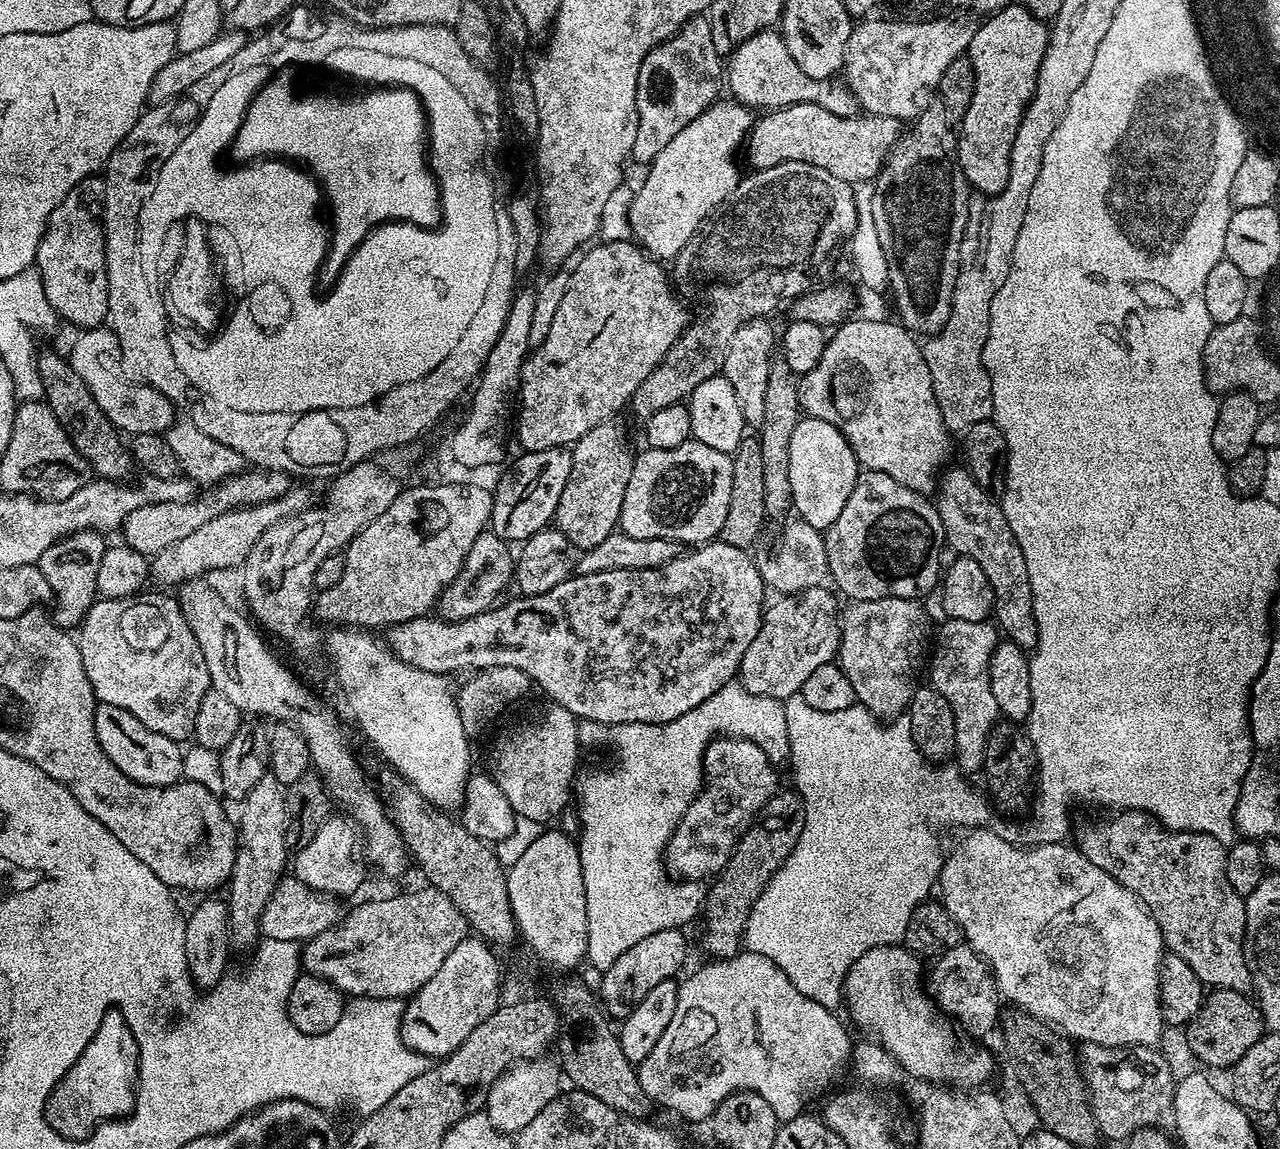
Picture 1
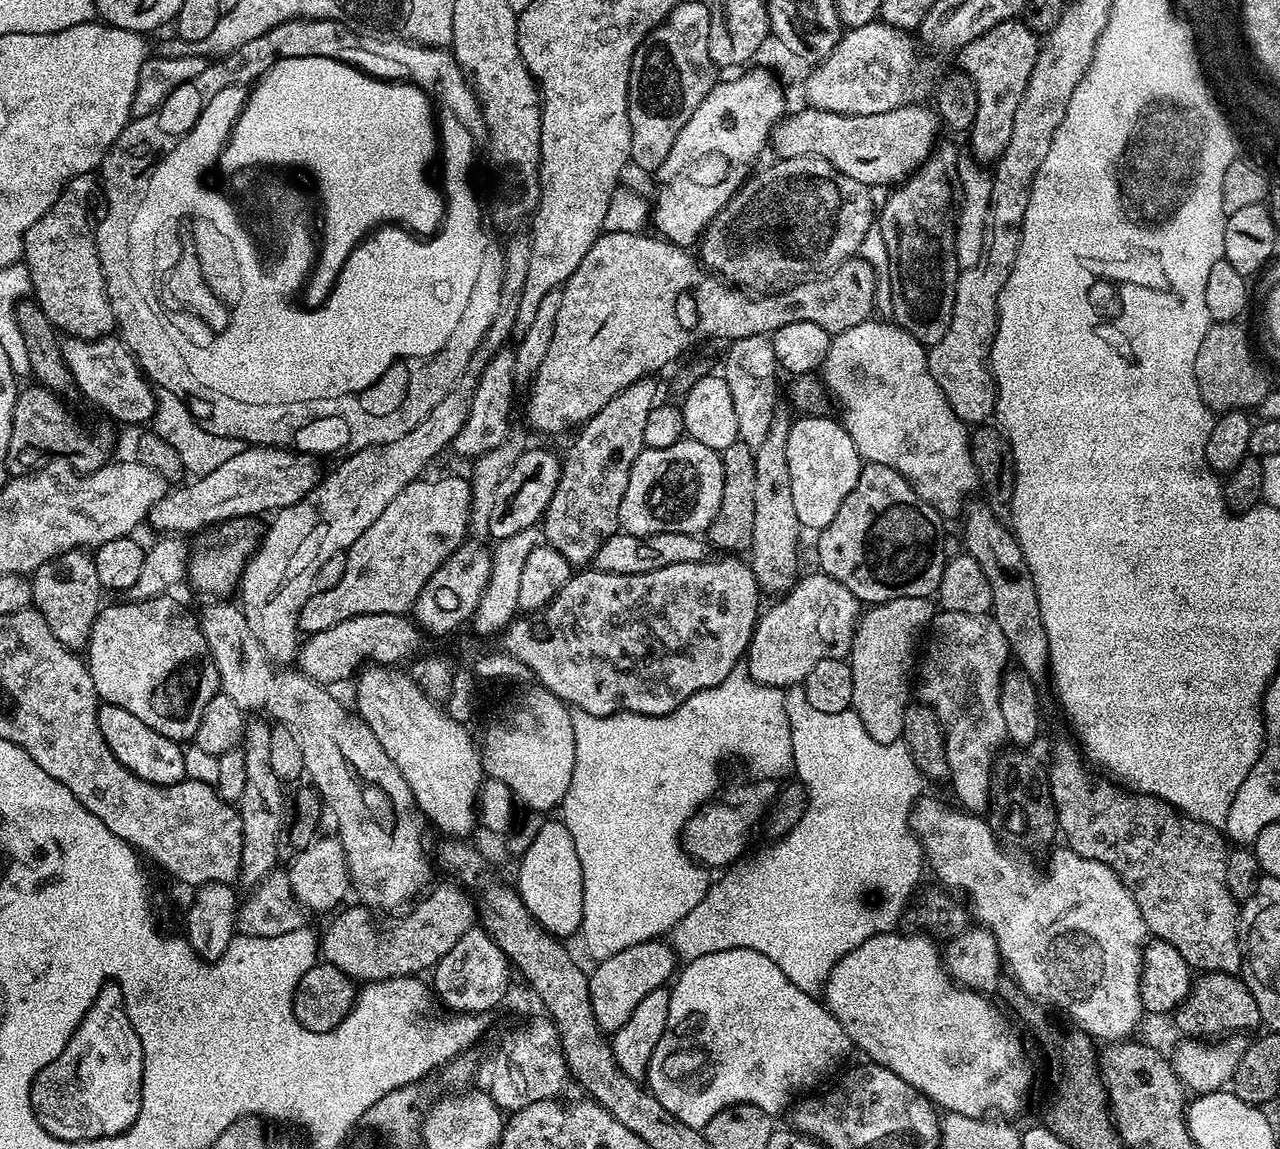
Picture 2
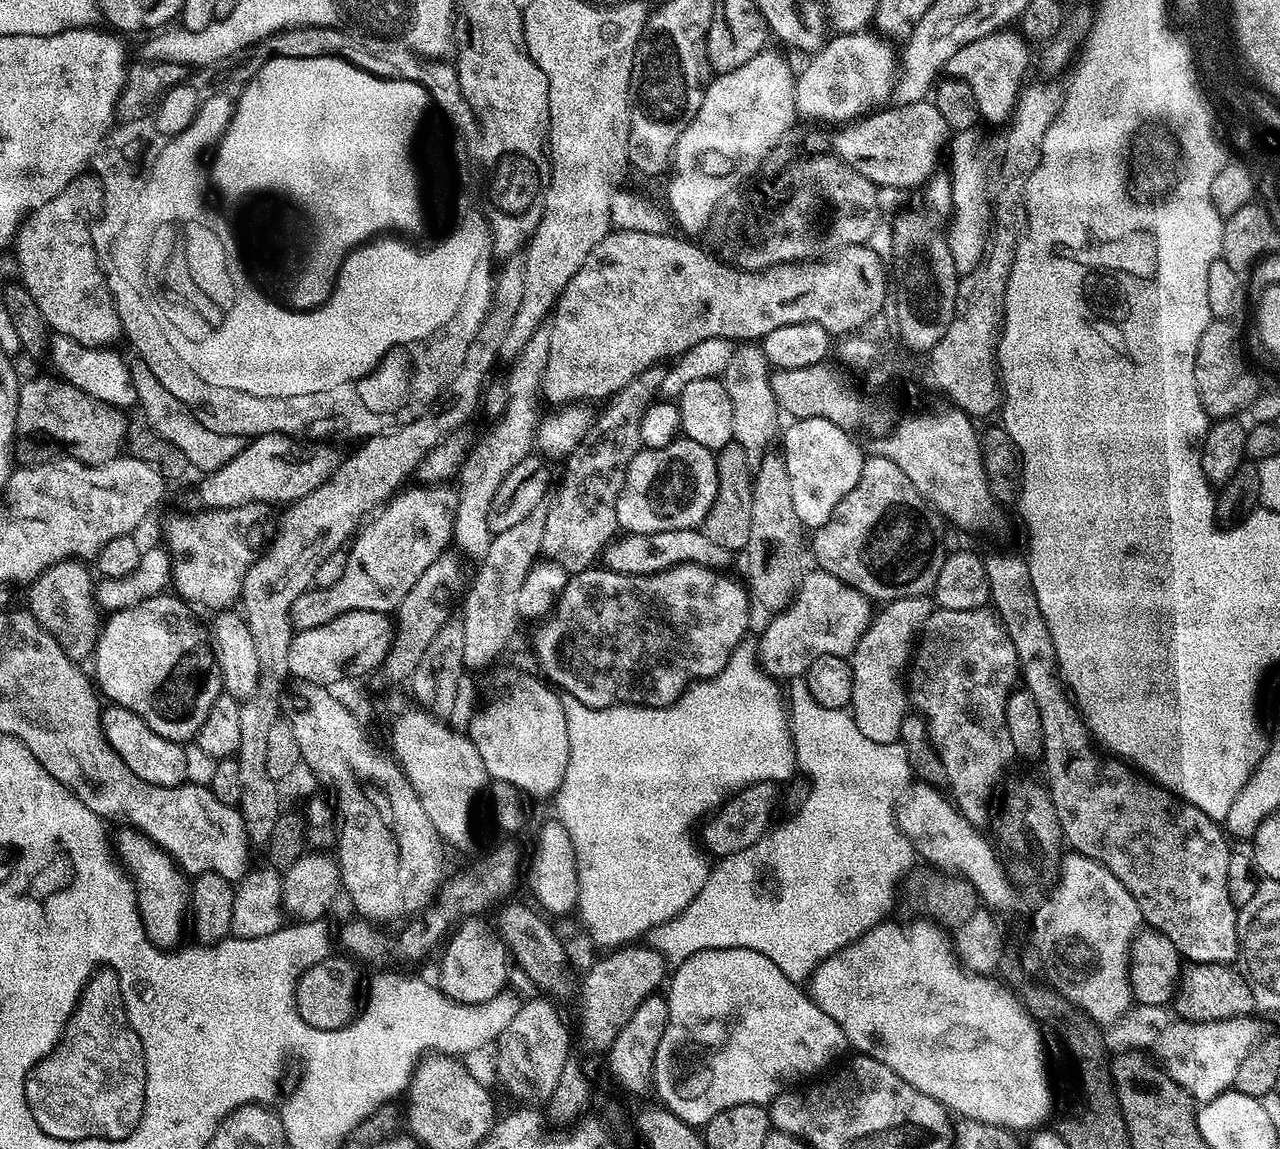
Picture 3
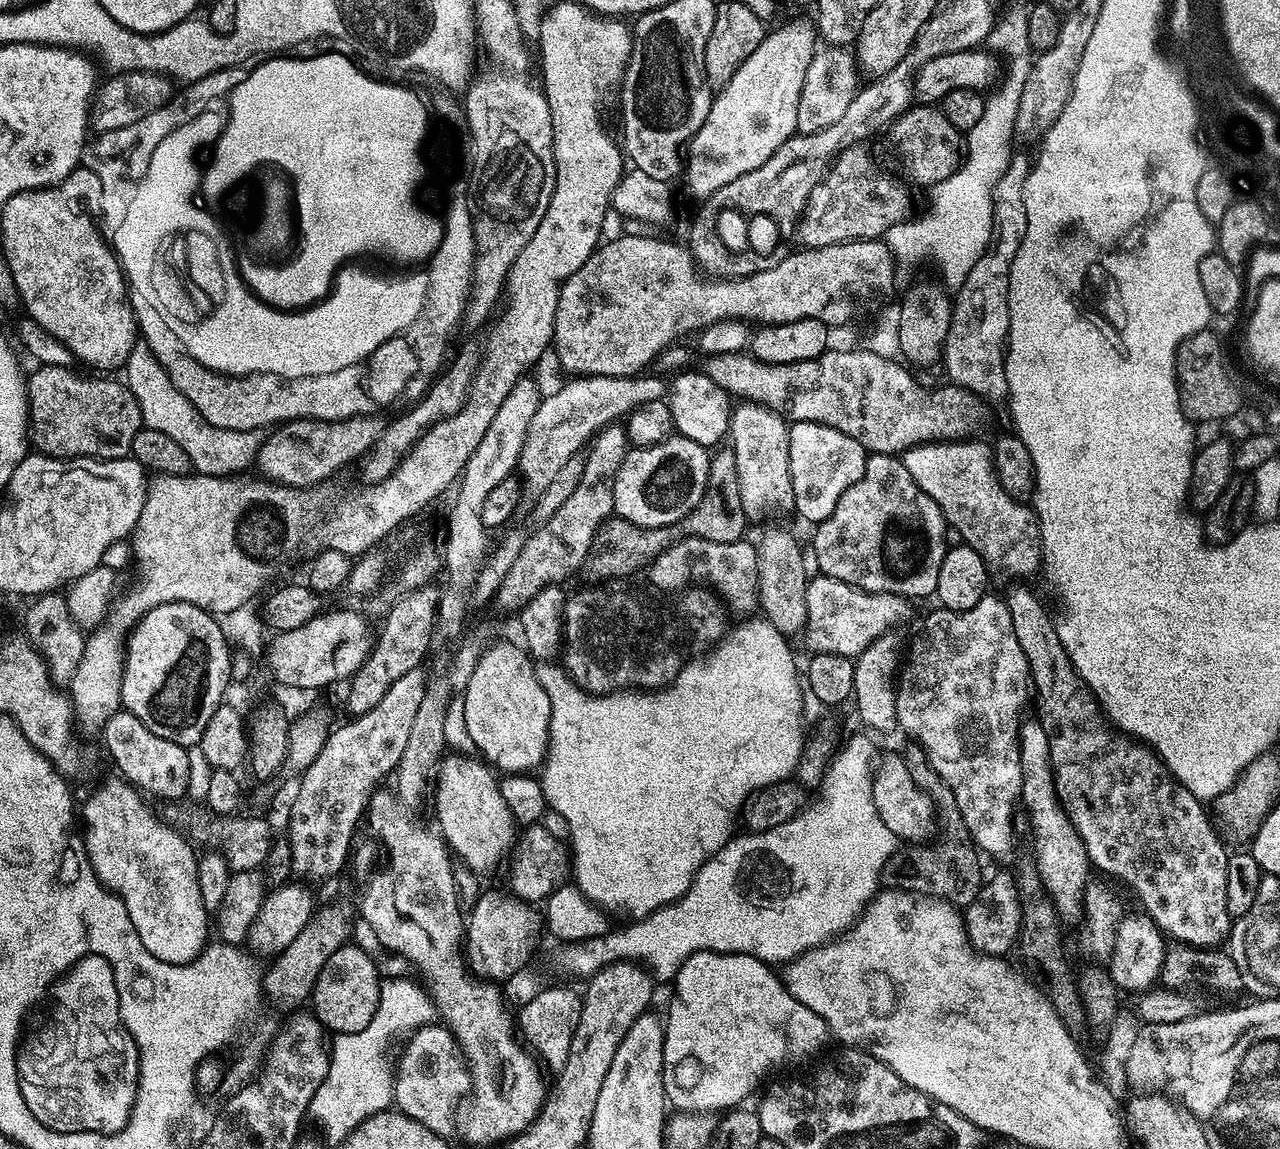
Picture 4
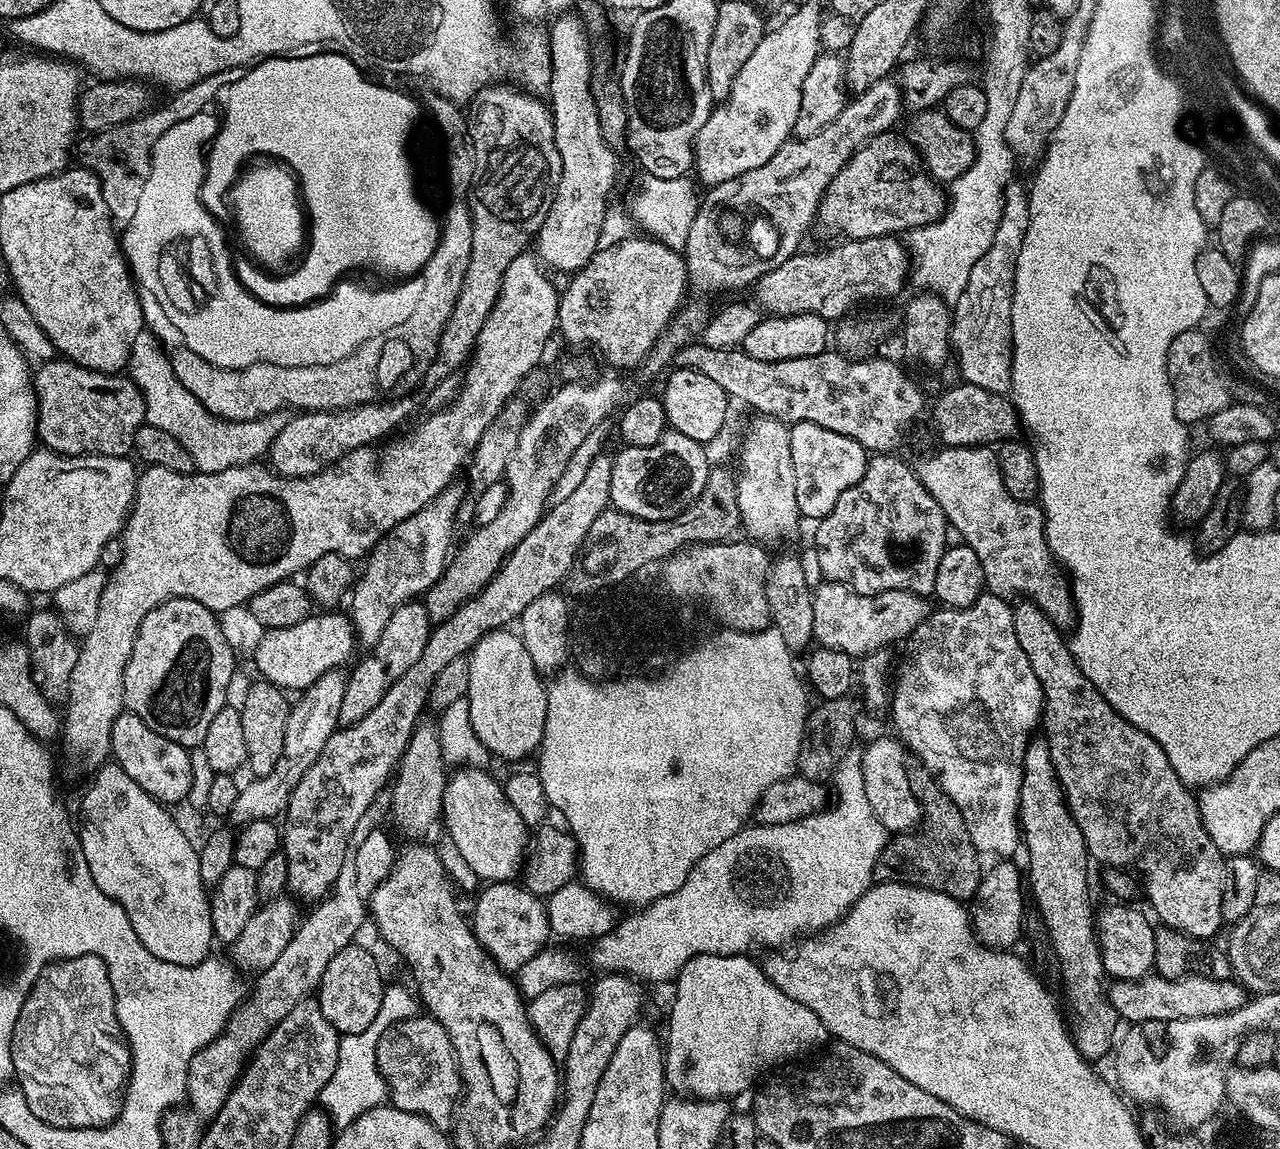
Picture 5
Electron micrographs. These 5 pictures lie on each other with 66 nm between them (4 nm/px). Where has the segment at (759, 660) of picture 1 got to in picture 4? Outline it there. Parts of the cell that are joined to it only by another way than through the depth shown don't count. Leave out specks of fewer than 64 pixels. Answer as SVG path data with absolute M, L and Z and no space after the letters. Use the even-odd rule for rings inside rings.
M816 574L809 579L806 590L806 620L802 629L809 653L825 652L853 658L860 656L870 642L891 631L908 614L909 601L889 592L864 592L838 578Z

